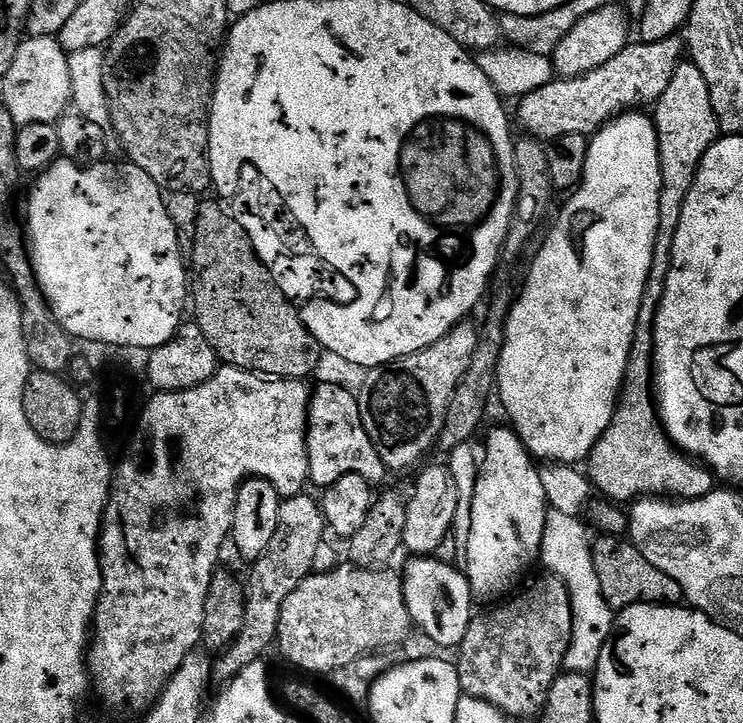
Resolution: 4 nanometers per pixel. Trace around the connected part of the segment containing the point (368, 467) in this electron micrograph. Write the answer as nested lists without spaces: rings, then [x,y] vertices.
[[[320,384],[313,387],[308,402],[308,478],[320,490],[326,489],[338,478],[346,478],[346,474],[358,474],[366,478],[372,485],[380,486],[386,475],[386,469],[374,442],[370,442],[370,434],[366,434],[366,426],[362,426],[360,402],[355,391],[343,388],[340,384]]]

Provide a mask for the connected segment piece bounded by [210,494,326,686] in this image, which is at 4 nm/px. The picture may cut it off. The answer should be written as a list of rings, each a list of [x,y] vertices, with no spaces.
[[[309,494],[290,496],[281,499],[278,514],[278,530],[274,530],[274,538],[270,538],[270,546],[251,565],[252,573],[246,579],[246,595],[244,597],[244,625],[236,640],[211,661],[210,676],[217,685],[229,684],[246,666],[257,663],[268,647],[276,644],[278,618],[282,614],[282,602],[294,594],[294,590],[308,576],[313,575],[317,567],[316,555],[320,552],[320,543],[326,537],[324,509],[321,501]]]

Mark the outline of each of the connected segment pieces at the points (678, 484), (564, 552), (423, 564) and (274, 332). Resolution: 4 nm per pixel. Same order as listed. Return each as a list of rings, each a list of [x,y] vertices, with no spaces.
[[[681,62],[677,65],[674,76],[670,78],[670,86],[666,86],[666,94],[662,94],[662,98],[654,105],[654,123],[662,170],[654,258],[644,287],[634,342],[630,346],[630,358],[626,362],[624,385],[620,387],[620,398],[616,401],[610,426],[606,426],[602,438],[598,438],[586,461],[586,475],[592,481],[593,489],[603,499],[621,506],[631,505],[641,498],[697,500],[718,488],[718,480],[712,469],[681,452],[664,431],[654,399],[652,370],[652,324],[656,320],[656,311],[660,309],[670,270],[678,218],[682,218],[686,194],[690,194],[690,186],[694,186],[696,171],[706,150],[710,150],[710,146],[722,135],[720,123],[710,102],[710,86],[706,86],[706,78],[702,78],[702,70],[698,70],[696,64]]]
[[[549,511],[540,547],[540,560],[547,571],[564,581],[572,603],[572,637],[566,650],[564,668],[570,672],[595,673],[598,658],[602,658],[602,646],[612,633],[614,609],[602,598],[602,586],[598,586],[598,574],[594,574],[590,536],[584,533],[583,519],[561,512]]]
[[[412,558],[402,571],[404,597],[410,618],[440,648],[459,649],[462,638],[474,615],[474,597],[467,575],[459,567],[444,564],[435,558]]]
[[[215,199],[204,200],[198,210],[198,226],[194,230],[194,242],[192,243],[192,251],[190,253],[190,304],[196,307],[196,316],[194,323],[200,327],[202,334],[206,334],[206,338],[210,341],[210,346],[214,346],[217,356],[229,368],[241,368],[247,372],[254,372],[258,376],[265,378],[275,378],[278,380],[302,380],[307,381],[308,375],[315,370],[320,364],[320,356],[322,357],[322,349],[317,340],[312,337],[306,330],[306,326],[300,321],[300,313],[297,305],[291,300],[287,300],[282,294],[282,290],[276,284],[276,277],[273,269],[268,268],[261,256],[256,253],[252,240],[248,236],[248,231],[236,221],[235,215],[231,211],[228,212]]]

